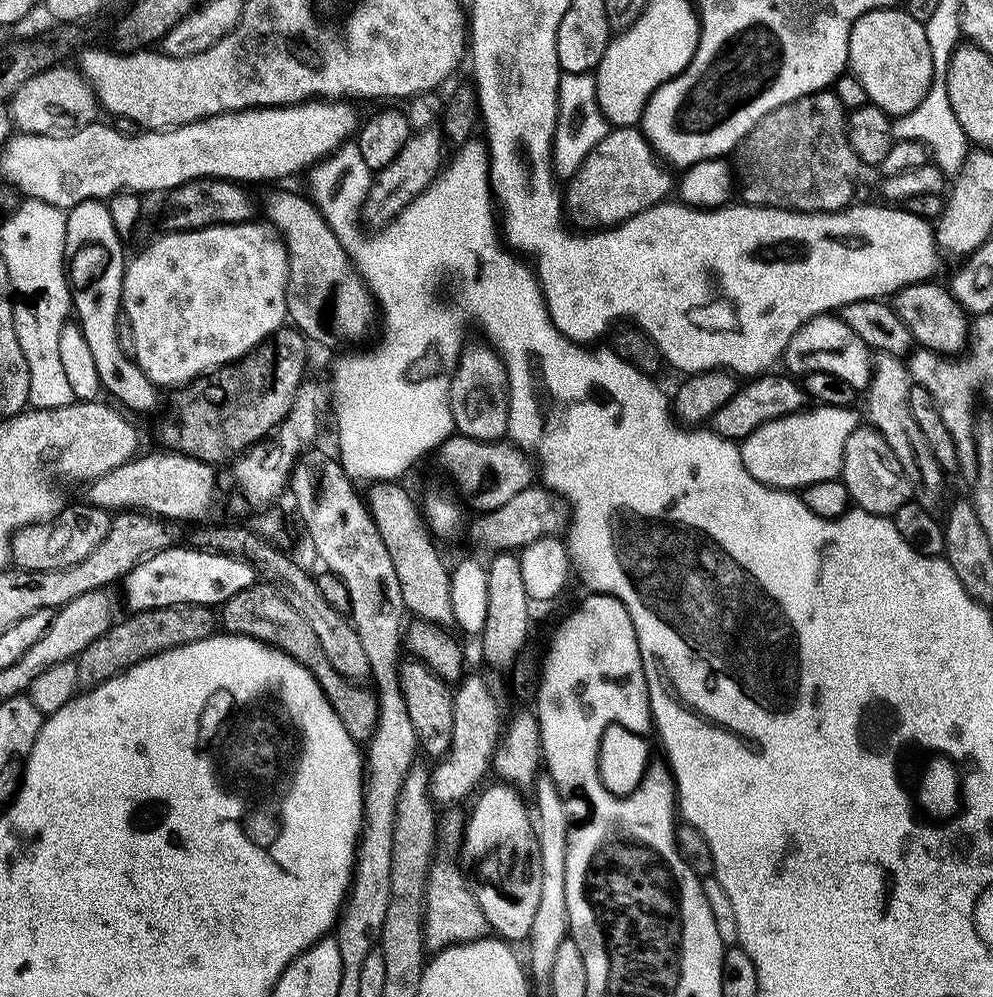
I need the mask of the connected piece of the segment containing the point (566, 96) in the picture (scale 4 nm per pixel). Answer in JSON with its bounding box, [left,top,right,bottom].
[552,72,610,178]

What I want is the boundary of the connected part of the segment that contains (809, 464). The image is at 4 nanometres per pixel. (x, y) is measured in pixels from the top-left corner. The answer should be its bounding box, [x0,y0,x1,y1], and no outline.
[740,405,860,490]

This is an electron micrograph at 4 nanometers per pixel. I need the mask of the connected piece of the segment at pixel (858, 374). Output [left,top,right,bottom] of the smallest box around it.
[782,314,872,390]

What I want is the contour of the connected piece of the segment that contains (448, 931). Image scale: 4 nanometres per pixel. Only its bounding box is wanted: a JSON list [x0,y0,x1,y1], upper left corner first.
[424,858,489,954]

